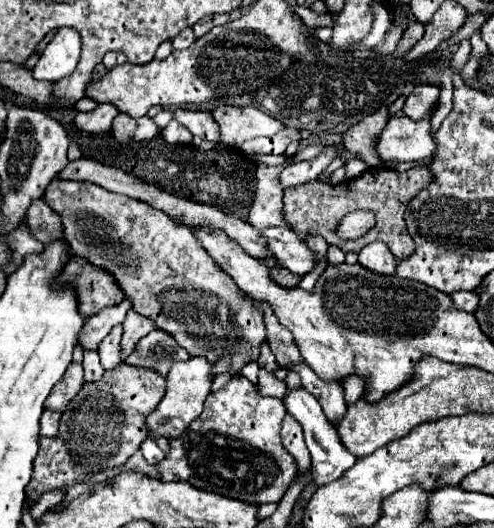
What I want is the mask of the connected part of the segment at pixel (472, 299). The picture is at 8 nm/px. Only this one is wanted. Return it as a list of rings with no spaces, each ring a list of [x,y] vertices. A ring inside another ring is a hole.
[[[454,292],[450,294],[450,298],[454,300],[456,308],[474,314],[478,310],[478,294],[476,292]]]

